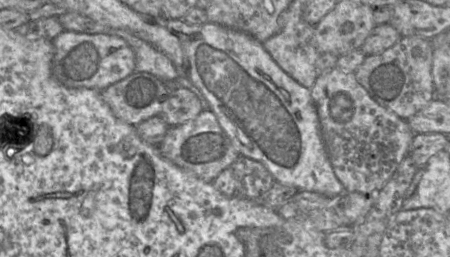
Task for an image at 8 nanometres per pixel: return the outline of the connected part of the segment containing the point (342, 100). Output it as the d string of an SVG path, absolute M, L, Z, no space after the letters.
M335 67L319 74L310 90L317 108L330 162L344 191L376 194L390 180L399 164L408 155L415 133L405 119L373 100L365 88L358 83L354 72L344 72Z

